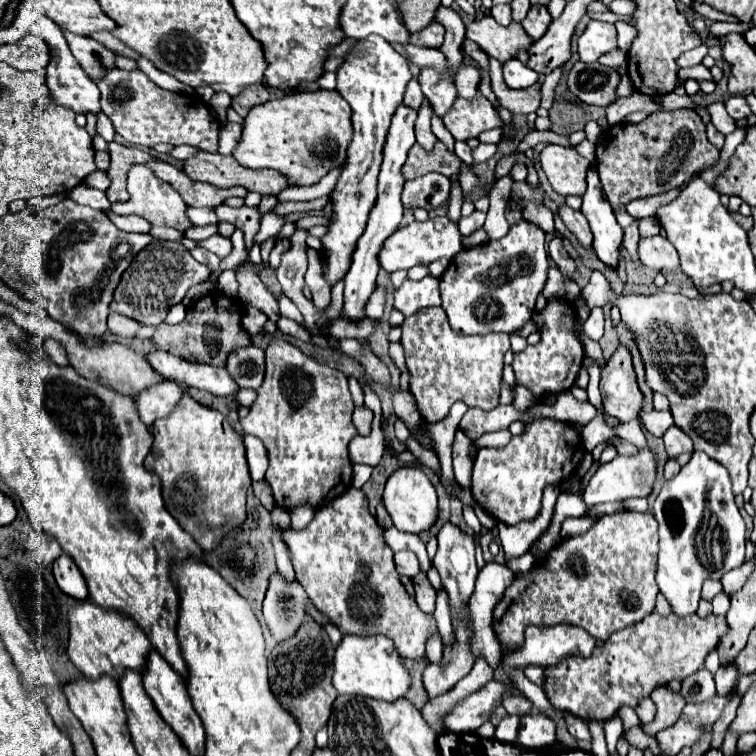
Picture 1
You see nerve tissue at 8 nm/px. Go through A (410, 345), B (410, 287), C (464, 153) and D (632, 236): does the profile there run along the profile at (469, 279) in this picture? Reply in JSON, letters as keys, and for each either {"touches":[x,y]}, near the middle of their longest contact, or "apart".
{"A":{"touches":[468,334]},"B":{"touches":[439,292]},"C":"apart","D":"apart"}

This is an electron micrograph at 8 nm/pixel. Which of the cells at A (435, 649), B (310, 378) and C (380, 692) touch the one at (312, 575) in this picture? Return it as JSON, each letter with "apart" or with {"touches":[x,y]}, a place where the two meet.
{"A":{"touches":[425,642]},"B":{"touches":[334,498]},"C":{"touches":[380,635]}}

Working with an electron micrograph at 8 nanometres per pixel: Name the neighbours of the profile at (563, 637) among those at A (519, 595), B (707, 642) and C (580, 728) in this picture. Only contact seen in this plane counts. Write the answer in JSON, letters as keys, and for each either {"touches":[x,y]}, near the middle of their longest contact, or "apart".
{"A":{"touches":[556,624]},"B":{"touches":[572,654]},"C":"apart"}

